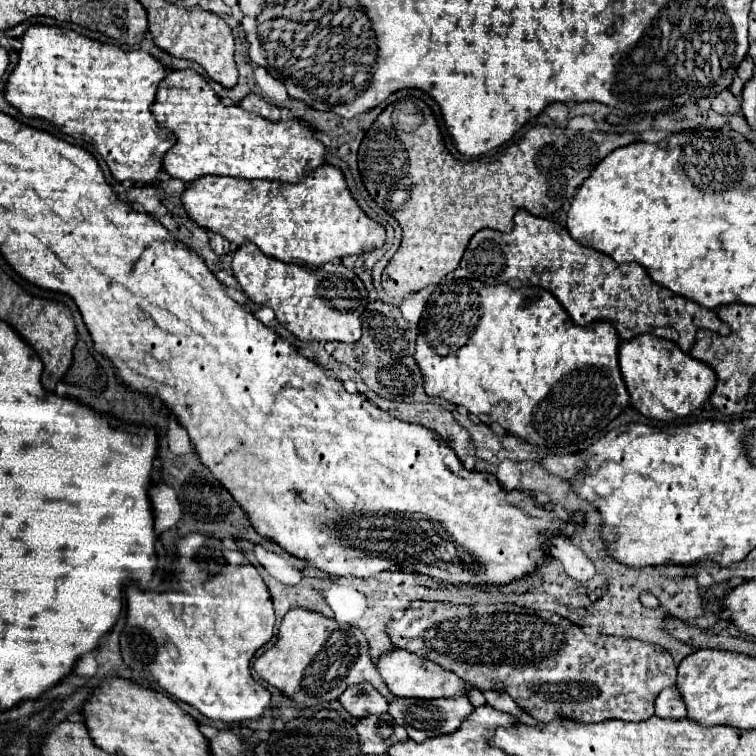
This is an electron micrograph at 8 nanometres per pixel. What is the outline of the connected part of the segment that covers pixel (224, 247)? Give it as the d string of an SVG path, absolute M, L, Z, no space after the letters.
M212 234L212 236L210 236L210 246L212 246L212 250L214 250L218 256L230 252L230 242L226 242L226 238L222 238L222 236L218 236L218 234Z

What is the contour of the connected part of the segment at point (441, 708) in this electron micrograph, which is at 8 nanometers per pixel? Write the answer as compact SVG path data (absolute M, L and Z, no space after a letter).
M456 696L456 698L438 698L438 700L416 700L416 698L398 698L390 702L388 714L392 720L400 726L406 728L408 736L416 742L424 742L430 736L438 734L450 734L458 730L460 722L474 710L470 700L466 696Z

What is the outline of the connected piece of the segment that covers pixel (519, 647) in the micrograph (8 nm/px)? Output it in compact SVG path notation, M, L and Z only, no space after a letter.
M410 602L410 606L406 608L404 616L400 620L390 620L386 624L386 632L392 640L392 644L396 648L408 650L420 658L432 660L436 664L440 664L444 670L450 670L454 674L458 674L464 680L472 680L480 690L490 690L490 684L494 680L502 680L506 684L506 692L514 698L514 702L528 712L532 718L536 718L538 722L550 722L554 720L558 714L566 714L568 718L580 720L580 722L602 722L602 720L628 720L628 722L640 722L640 720L648 720L654 716L654 700L656 696L668 688L674 686L676 682L676 664L672 660L672 656L662 650L660 646L642 642L642 640L634 640L634 638L622 638L622 636L604 636L604 634L586 634L580 626L572 624L570 620L554 614L554 612L538 612L538 610L530 610L530 608L520 608L514 604L470 604L470 606L452 606L452 604L444 604L444 602Z

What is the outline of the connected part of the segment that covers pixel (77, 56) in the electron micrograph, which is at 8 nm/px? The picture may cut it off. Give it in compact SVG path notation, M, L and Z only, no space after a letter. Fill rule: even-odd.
M30 26L22 36L18 64L12 70L6 86L4 100L18 108L28 118L44 118L62 126L68 136L92 144L106 160L112 176L118 182L156 182L162 170L162 156L176 144L176 138L166 128L160 128L150 112L158 84L166 76L166 68L148 52L126 52L112 44L102 44L74 30L56 26Z

